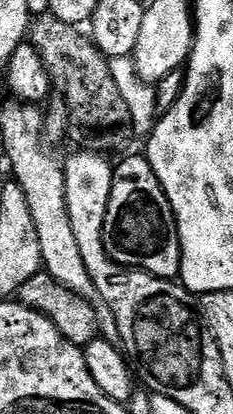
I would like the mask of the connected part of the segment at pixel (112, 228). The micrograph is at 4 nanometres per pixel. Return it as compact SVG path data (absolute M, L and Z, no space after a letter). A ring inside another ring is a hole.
M144 154L128 155L113 168L111 197L107 201L107 217L103 225L103 241L109 259L121 267L145 271L157 279L176 280L181 274L177 218L173 215L167 193L163 193L163 185L159 185L159 177L155 177L155 169L151 169L148 158Z

